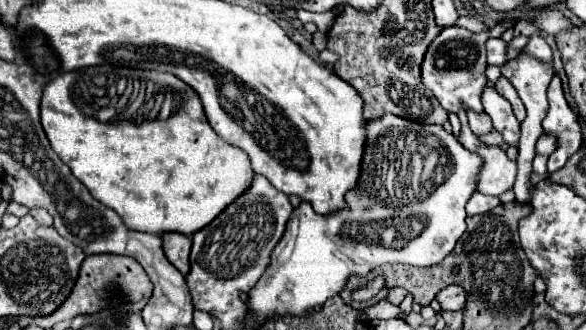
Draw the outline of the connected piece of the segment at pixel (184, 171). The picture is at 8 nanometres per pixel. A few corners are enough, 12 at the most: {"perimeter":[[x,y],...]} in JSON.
{"perimeter":[[173,74],[43,90],[51,148],[131,230],[201,230],[247,154]]}

